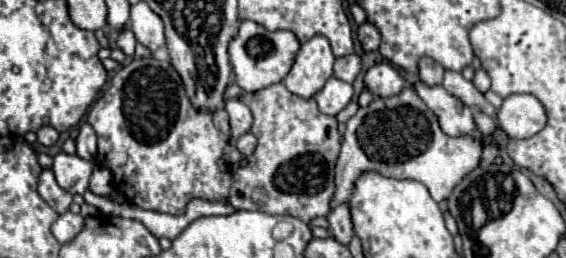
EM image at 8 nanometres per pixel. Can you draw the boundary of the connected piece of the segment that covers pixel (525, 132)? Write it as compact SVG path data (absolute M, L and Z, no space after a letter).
M510 95L498 111L498 125L508 137L528 139L546 127L548 115L534 95Z

